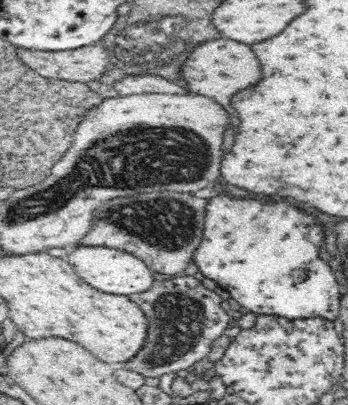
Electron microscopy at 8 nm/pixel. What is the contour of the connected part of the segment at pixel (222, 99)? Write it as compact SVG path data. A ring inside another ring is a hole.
M223 37L215 38L199 45L197 49L193 49L191 55L187 57L187 63L183 63L180 73L191 91L211 97L229 113L231 124L234 131L237 132L239 117L237 117L235 109L231 107L231 95L237 93L239 89L257 85L257 81L261 79L261 65L259 65L259 59L255 57L255 53L247 45L237 41Z

